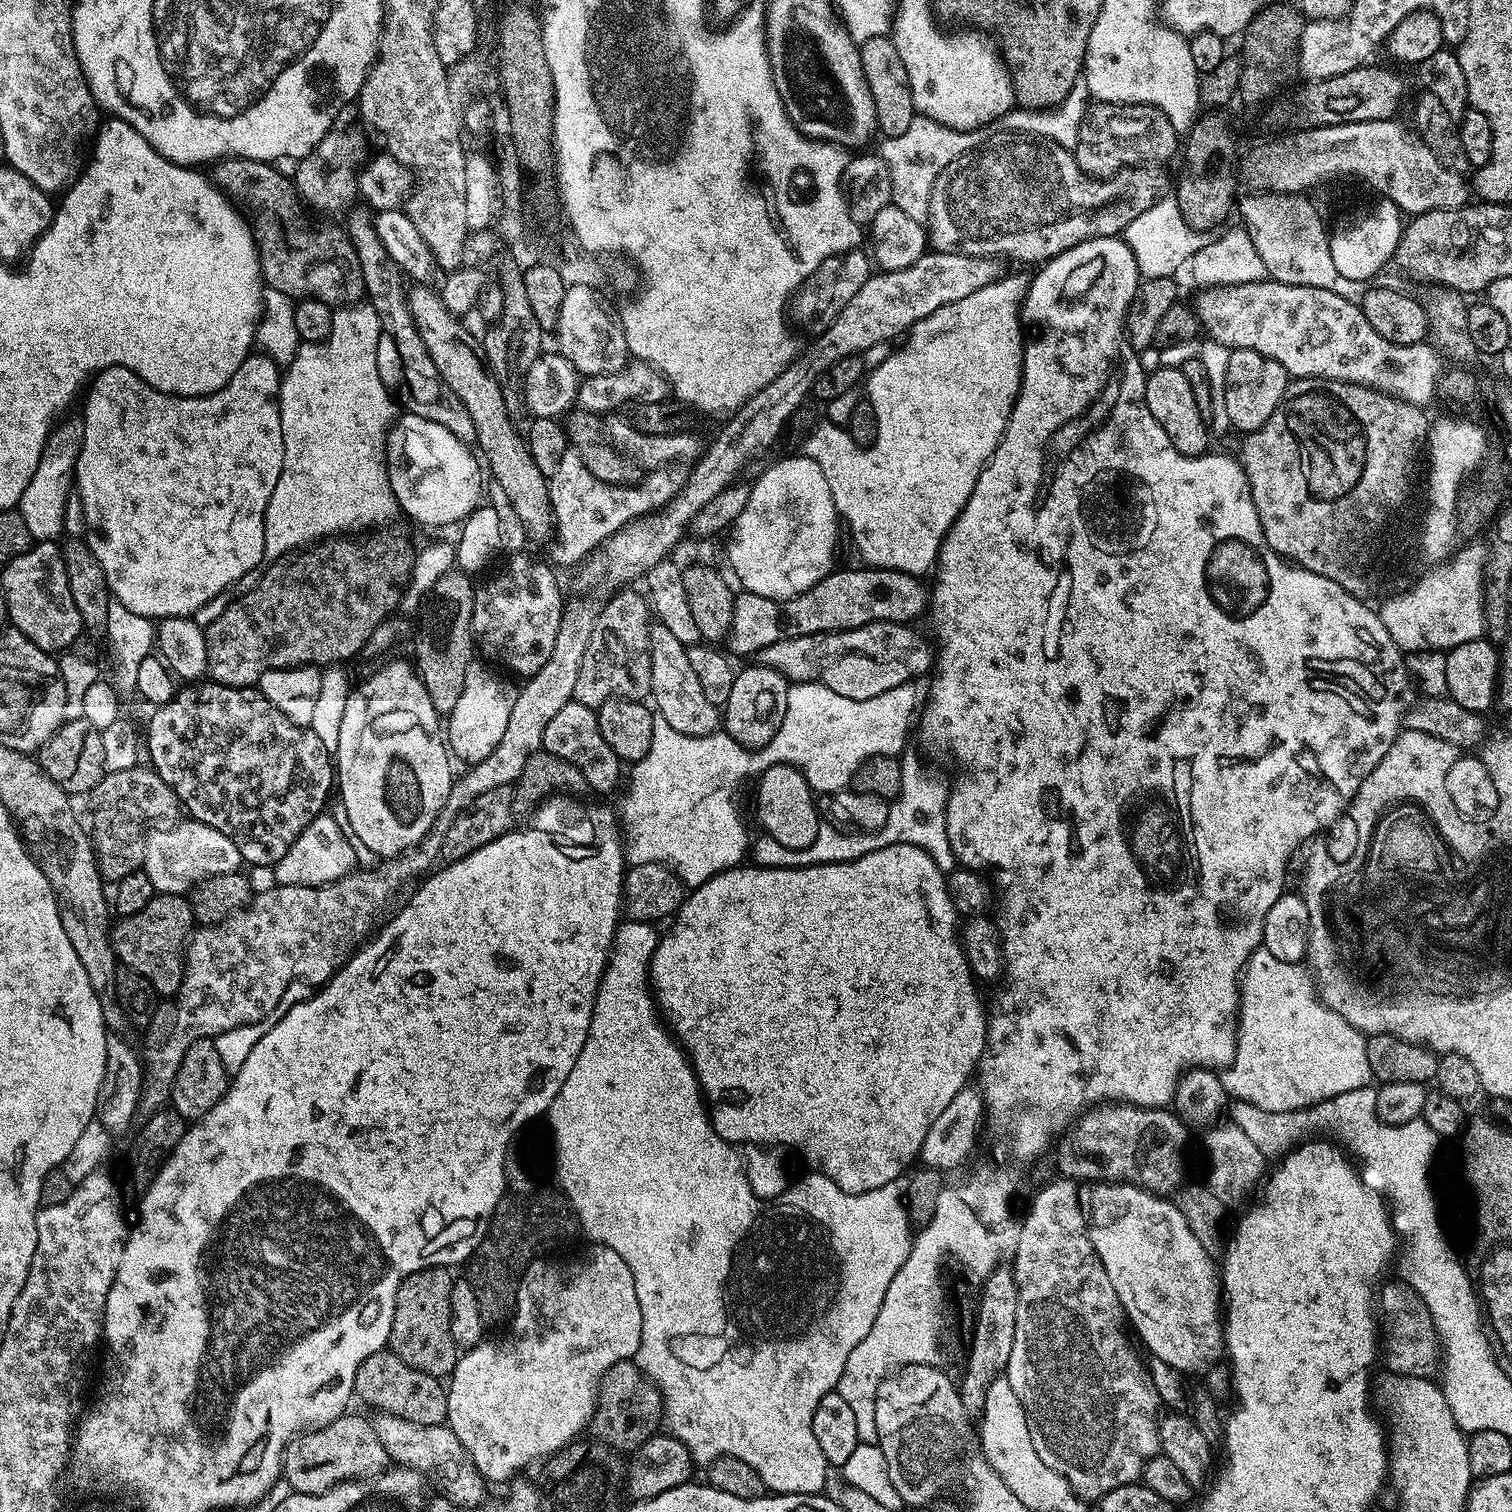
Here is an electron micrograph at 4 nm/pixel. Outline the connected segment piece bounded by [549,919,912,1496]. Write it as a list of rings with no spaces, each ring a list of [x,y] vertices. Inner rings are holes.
[[[625,919],[616,925],[608,965],[604,968],[600,988],[592,1004],[586,1046],[582,1046],[582,1054],[578,1054],[574,1070],[570,1070],[566,1082],[562,1082],[562,1090],[558,1090],[549,1107],[552,1112],[550,1147],[558,1150],[560,1179],[571,1193],[577,1208],[580,1208],[581,1216],[586,1218],[586,1230],[591,1239],[605,1244],[608,1252],[622,1254],[622,1262],[626,1262],[626,1266],[630,1266],[630,1274],[634,1274],[634,1290],[638,1294],[638,1306],[642,1306],[642,1342],[634,1362],[655,1384],[660,1397],[664,1399],[663,1427],[675,1440],[682,1442],[682,1446],[686,1446],[692,1455],[693,1465],[707,1466],[720,1456],[742,1458],[742,1462],[750,1462],[750,1466],[758,1470],[769,1493],[815,1496],[823,1493],[829,1483],[830,1465],[826,1454],[822,1454],[818,1441],[814,1439],[814,1410],[818,1410],[818,1402],[822,1402],[824,1395],[835,1389],[838,1378],[842,1378],[846,1370],[846,1358],[850,1358],[851,1352],[871,1337],[886,1289],[909,1257],[912,1244],[870,1244],[874,1226],[870,1226],[872,1222],[866,1198],[876,1194],[876,1190],[850,1194],[839,1188],[835,1179],[820,1180],[820,1176],[812,1176],[812,1180],[804,1180],[800,1188],[792,1188],[786,1203],[782,1205],[766,1206],[765,1203],[753,1201],[748,1184],[744,1184],[744,1176],[740,1176],[740,1164],[736,1164],[736,1156],[732,1156],[725,1144],[720,1144],[720,1140],[712,1136],[705,1123],[697,1097],[698,1082],[689,1073],[689,1067],[685,1067],[679,1052],[672,1048],[672,1044],[668,1044],[668,1040],[664,1040],[664,1033],[656,1028],[655,1020],[652,1020],[654,997],[650,991],[648,964],[658,939],[658,932],[652,928],[655,927],[646,920]],[[750,1218],[752,1224],[748,1224],[748,1228],[740,1226],[740,1222],[748,1222]],[[742,1232],[748,1236],[748,1244],[734,1244]]]

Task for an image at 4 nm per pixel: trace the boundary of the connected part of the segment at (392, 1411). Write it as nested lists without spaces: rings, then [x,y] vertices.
[[[391,1350],[375,1352],[358,1366],[358,1374],[354,1378],[355,1399],[377,1408],[385,1417],[397,1416],[406,1422],[416,1422],[421,1426],[444,1424],[448,1419],[448,1393],[445,1385],[430,1374],[422,1374],[422,1370],[414,1370],[402,1362]]]

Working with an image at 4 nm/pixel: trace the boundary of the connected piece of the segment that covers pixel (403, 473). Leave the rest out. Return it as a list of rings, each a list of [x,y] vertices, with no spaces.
[[[411,414],[401,415],[389,431],[386,451],[388,476],[392,479],[394,498],[403,515],[405,512],[410,519],[417,520],[420,524],[440,528],[443,524],[459,525],[474,509],[481,507],[482,497],[486,492],[486,476],[480,473],[480,464],[476,461],[477,453],[446,426]]]

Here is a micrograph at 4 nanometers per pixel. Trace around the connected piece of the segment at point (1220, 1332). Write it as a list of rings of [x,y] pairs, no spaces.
[[[1100,1182],[1095,1185],[1096,1188],[1092,1192],[1092,1208],[1087,1209],[1086,1219],[1088,1221],[1088,1237],[1092,1243],[1092,1250],[1096,1253],[1096,1257],[1100,1260],[1100,1265],[1106,1270],[1106,1274],[1110,1274],[1110,1286],[1114,1286],[1114,1294],[1118,1294],[1118,1298],[1124,1307],[1124,1315],[1127,1323],[1140,1335],[1140,1340],[1149,1348],[1152,1356],[1162,1358],[1162,1362],[1166,1362],[1166,1366],[1170,1366],[1174,1370],[1178,1370],[1181,1374],[1188,1372],[1207,1373],[1208,1369],[1217,1363],[1216,1360],[1226,1348],[1224,1339],[1225,1325],[1222,1323],[1222,1280],[1218,1275],[1218,1268],[1212,1265],[1213,1257],[1202,1247],[1198,1239],[1194,1238],[1193,1231],[1187,1225],[1187,1220],[1171,1199],[1165,1198],[1163,1195],[1147,1192],[1145,1188],[1138,1188],[1135,1184],[1125,1184],[1123,1182]]]

